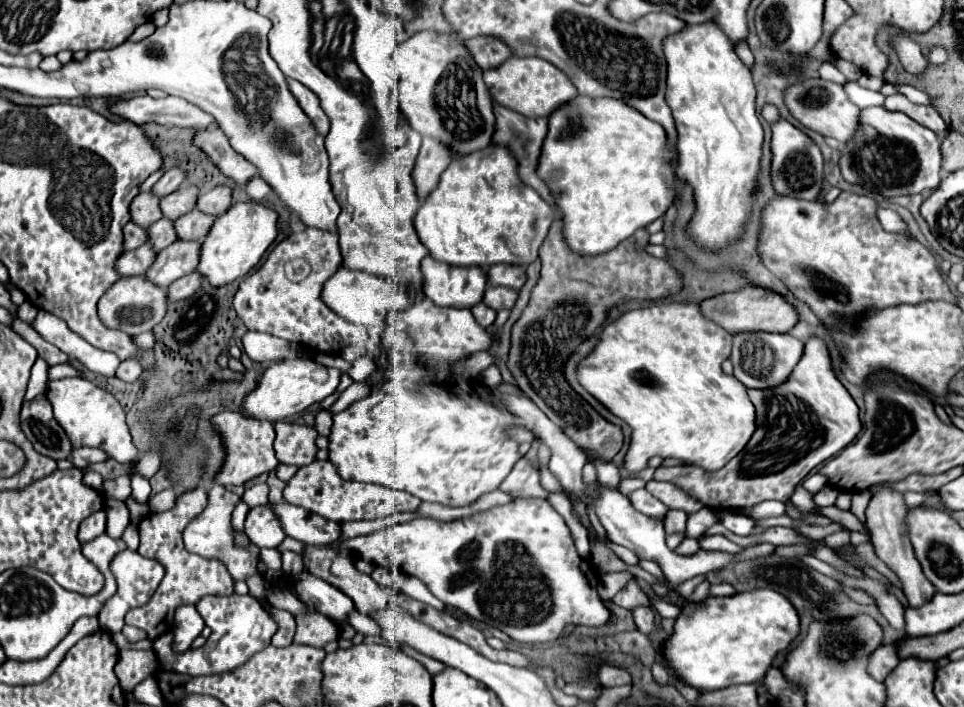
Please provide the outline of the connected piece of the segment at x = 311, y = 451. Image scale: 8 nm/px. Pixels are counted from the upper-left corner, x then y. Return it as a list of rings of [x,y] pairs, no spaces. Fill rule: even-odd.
[[[277,421],[275,431],[277,431],[275,453],[279,463],[301,467],[301,465],[309,465],[315,459],[317,431],[313,427]]]

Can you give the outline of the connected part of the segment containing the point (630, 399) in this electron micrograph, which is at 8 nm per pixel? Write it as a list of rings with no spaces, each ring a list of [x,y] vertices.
[[[661,303],[661,305],[651,305],[651,307],[641,307],[641,309],[633,309],[633,311],[627,311],[623,313],[621,317],[617,317],[615,321],[607,323],[603,327],[603,333],[601,333],[601,339],[599,343],[595,345],[595,349],[583,359],[579,361],[577,365],[577,381],[583,385],[583,389],[587,393],[591,393],[599,403],[603,403],[615,417],[623,419],[631,429],[633,429],[633,435],[631,435],[631,445],[627,449],[627,455],[625,455],[625,469],[633,475],[637,475],[639,471],[647,469],[647,463],[651,457],[659,455],[663,459],[667,457],[677,457],[677,459],[683,459],[685,463],[689,465],[699,465],[703,467],[705,471],[717,471],[721,469],[725,463],[729,463],[745,445],[747,441],[751,439],[753,431],[755,431],[755,407],[753,403],[749,401],[747,397],[747,387],[737,381],[735,377],[727,377],[721,369],[721,363],[729,357],[729,349],[731,349],[731,333],[727,333],[725,329],[721,329],[719,325],[713,325],[713,321],[705,319],[701,309],[699,309],[699,303]]]

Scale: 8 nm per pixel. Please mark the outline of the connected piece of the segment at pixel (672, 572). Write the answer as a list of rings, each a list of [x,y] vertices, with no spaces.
[[[599,485],[601,489],[601,497],[597,499],[595,503],[595,511],[601,519],[601,525],[605,527],[609,539],[617,545],[623,545],[627,549],[631,549],[639,559],[647,559],[647,561],[655,561],[663,575],[673,583],[673,585],[679,585],[695,575],[707,575],[709,571],[717,571],[729,563],[737,563],[737,561],[743,561],[743,559],[753,559],[753,557],[761,557],[761,555],[771,555],[775,551],[775,545],[771,543],[761,543],[761,545],[755,545],[755,547],[747,547],[743,553],[739,555],[731,555],[731,553],[721,553],[721,551],[701,551],[701,553],[695,553],[691,557],[681,557],[677,553],[673,553],[667,545],[665,545],[665,529],[663,529],[663,517],[649,517],[649,515],[643,515],[639,511],[635,511],[635,507],[631,505],[631,501],[617,493],[617,491],[611,491],[603,485]]]

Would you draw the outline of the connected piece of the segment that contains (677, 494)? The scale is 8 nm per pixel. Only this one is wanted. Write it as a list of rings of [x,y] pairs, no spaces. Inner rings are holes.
[[[649,481],[647,491],[653,497],[657,497],[661,503],[665,503],[667,509],[681,509],[685,513],[697,513],[699,509],[705,507],[701,501],[697,501],[695,497],[691,497],[689,493],[685,493],[681,487],[673,485],[673,483]]]

